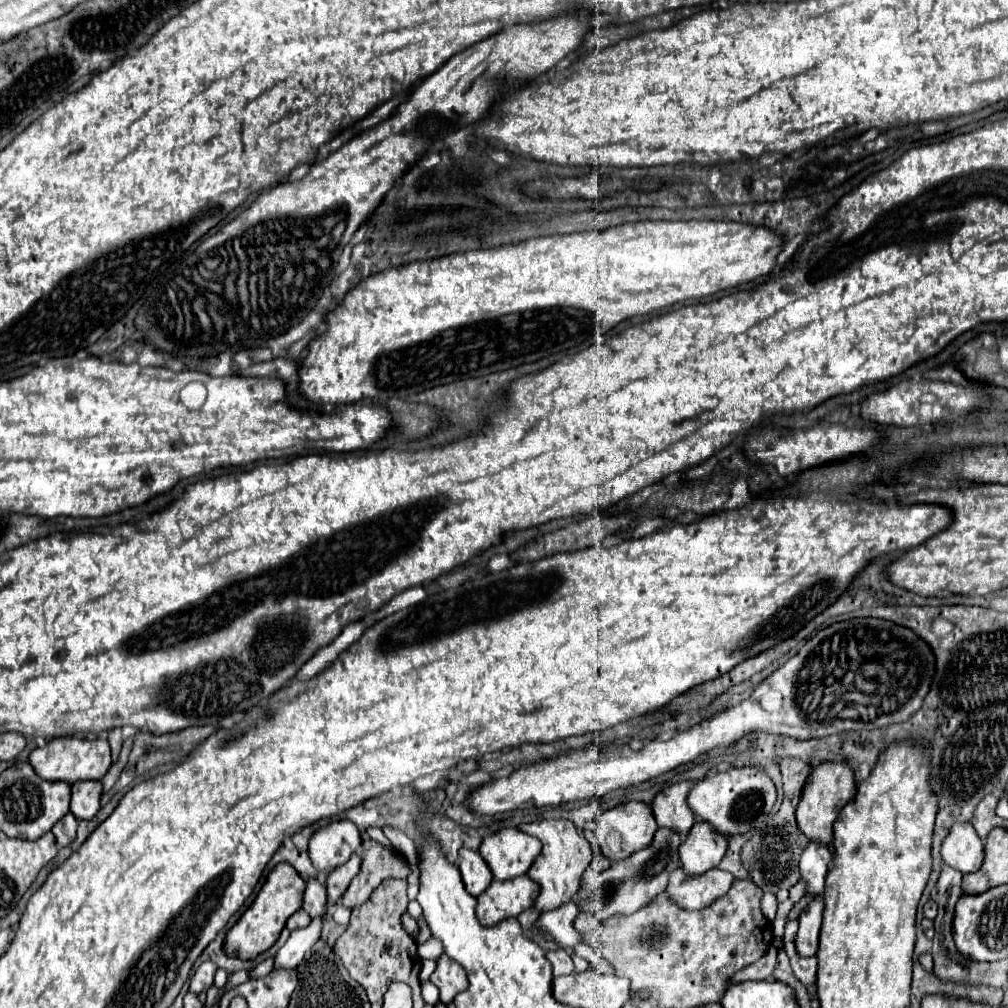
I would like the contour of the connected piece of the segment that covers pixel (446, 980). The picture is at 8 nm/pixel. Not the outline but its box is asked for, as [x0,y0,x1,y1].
[431,954,467,1004]

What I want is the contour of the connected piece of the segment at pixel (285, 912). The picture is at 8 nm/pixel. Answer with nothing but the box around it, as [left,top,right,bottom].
[223,864,307,960]

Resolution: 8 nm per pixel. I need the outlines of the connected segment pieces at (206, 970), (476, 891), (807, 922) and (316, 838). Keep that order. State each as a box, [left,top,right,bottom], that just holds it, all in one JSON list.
[[189,962,217,994],[457,850,491,896],[797,898,823,956],[309,820,361,872]]

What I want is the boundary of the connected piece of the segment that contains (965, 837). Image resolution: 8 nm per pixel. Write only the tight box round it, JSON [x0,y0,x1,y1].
[941,824,983,874]

